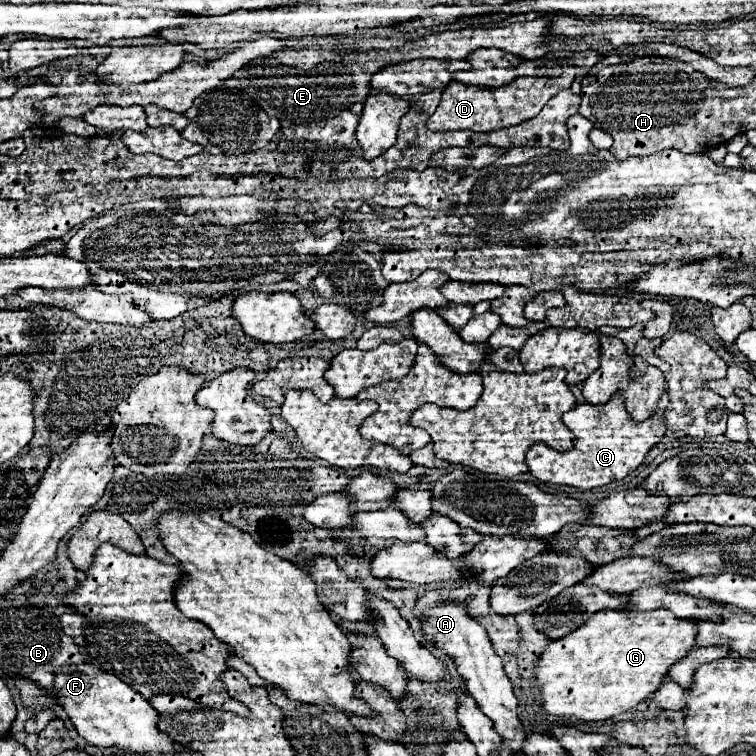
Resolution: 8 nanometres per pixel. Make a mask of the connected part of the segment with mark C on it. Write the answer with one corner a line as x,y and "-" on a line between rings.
614,394
612,400
602,406
578,404
574,410
564,414
564,424
576,436
574,450
556,452
540,442
528,450
526,462
530,472
540,482
568,484
580,490
592,490
598,486
606,486
614,480
626,478
630,470
642,466
650,448
656,446
666,432
666,420
658,416
650,416
644,422
634,422
632,416
626,412
624,396
620,394

